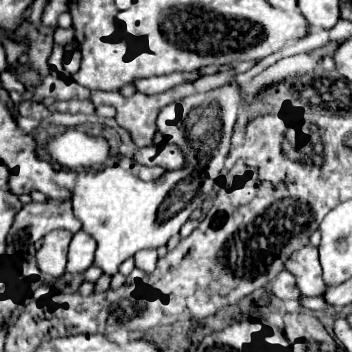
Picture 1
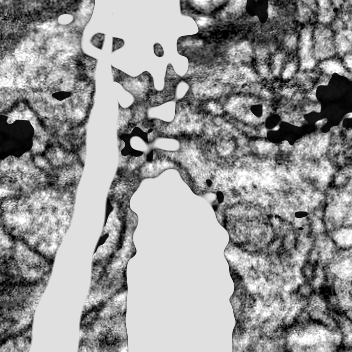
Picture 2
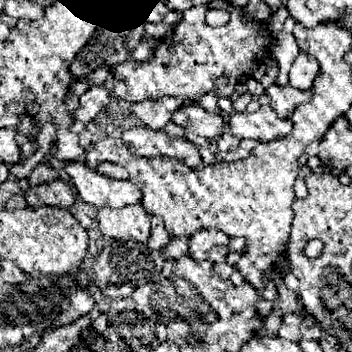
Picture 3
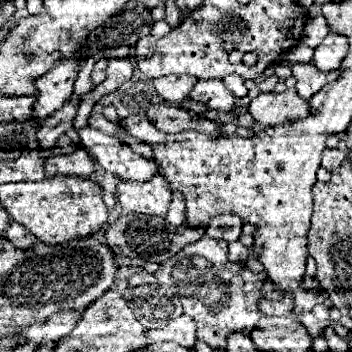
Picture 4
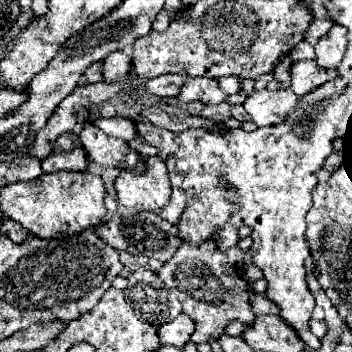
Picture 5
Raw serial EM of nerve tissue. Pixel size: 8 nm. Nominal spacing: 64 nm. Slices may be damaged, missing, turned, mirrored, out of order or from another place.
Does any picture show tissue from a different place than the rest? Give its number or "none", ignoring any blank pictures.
1

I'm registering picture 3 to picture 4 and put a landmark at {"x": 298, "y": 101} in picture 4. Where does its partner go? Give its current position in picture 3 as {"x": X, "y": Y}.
{"x": 273, "y": 119}

